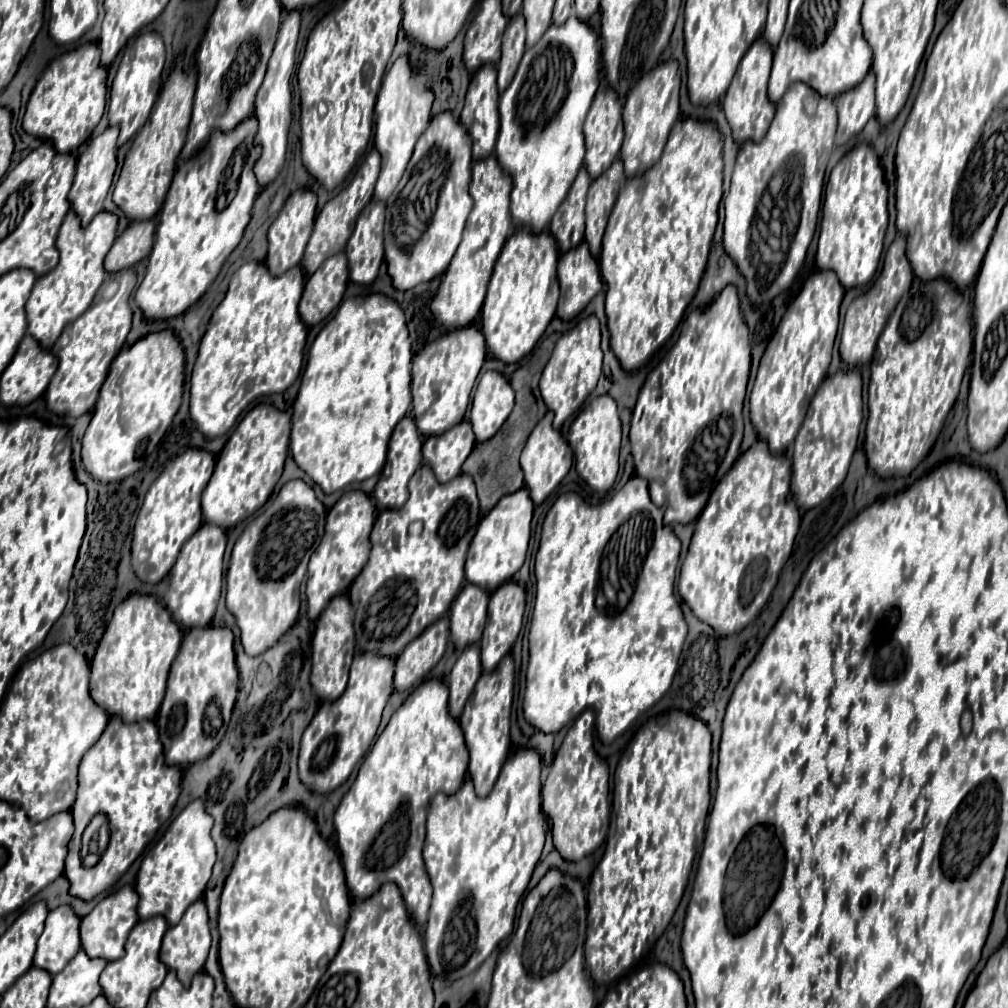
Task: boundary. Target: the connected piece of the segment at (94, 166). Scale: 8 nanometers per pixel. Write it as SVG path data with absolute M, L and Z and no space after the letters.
M110 125L106 127L106 131L102 131L100 135L92 137L84 151L80 153L78 157L78 163L76 163L76 177L74 177L74 183L72 183L72 189L68 193L68 201L72 205L72 209L76 211L76 215L80 217L82 225L90 223L90 219L102 211L102 203L104 203L104 197L112 185L112 177L114 177L114 171L116 171L116 139L118 139L118 127L116 125Z

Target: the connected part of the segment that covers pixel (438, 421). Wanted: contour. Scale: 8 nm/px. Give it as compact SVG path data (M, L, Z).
M476 325L446 331L444 335L440 335L414 355L412 415L422 435L438 435L438 431L446 431L446 427L454 427L454 423L462 421L470 401L470 391L474 387L474 381L478 377L484 359L486 359L486 341Z

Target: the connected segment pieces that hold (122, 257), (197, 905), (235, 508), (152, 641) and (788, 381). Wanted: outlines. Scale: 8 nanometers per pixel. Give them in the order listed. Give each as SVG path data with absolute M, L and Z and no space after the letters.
M152 219L132 221L120 237L116 237L112 249L106 255L104 267L108 273L120 271L124 267L134 267L140 259L144 259L154 243L156 225Z
M202 899L194 901L186 913L182 915L180 923L168 927L168 931L164 933L162 939L162 949L160 949L160 959L162 963L166 963L170 969L174 969L178 973L178 979L182 983L190 983L192 975L198 973L204 963L206 963L206 955L210 949L210 927L208 927L208 911Z
M258 403L256 407L252 407L222 447L216 459L214 473L206 489L202 491L204 521L228 529L260 509L282 475L284 459L288 455L288 443L290 415L270 403Z
M132 593L126 597L112 613L110 623L106 625L106 631L96 647L92 667L90 667L90 695L92 699L110 715L118 715L124 723L134 723L142 719L154 719L156 711L164 699L166 691L166 677L170 671L170 665L178 653L182 641L182 631L174 619L170 619L170 613L158 603L156 597L144 595L144 593Z
M818 271L818 273L810 275L804 281L800 293L786 307L786 313L784 313L780 325L776 327L772 341L768 341L768 345L766 345L766 351L760 359L758 375L756 375L752 393L750 393L750 419L758 431L758 437L766 439L772 453L784 453L788 449L788 445L794 441L794 437L804 421L806 407L808 407L814 391L818 389L818 385L822 383L822 379L828 373L828 365L832 359L832 345L834 345L836 331L838 331L838 311L840 311L842 297L844 297L844 287L838 283L838 277L834 275L834 271Z

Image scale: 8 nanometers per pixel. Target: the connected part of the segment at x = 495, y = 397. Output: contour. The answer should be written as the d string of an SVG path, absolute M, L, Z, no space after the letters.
M486 371L472 399L470 421L478 441L490 439L506 421L514 407L514 389L498 371Z

